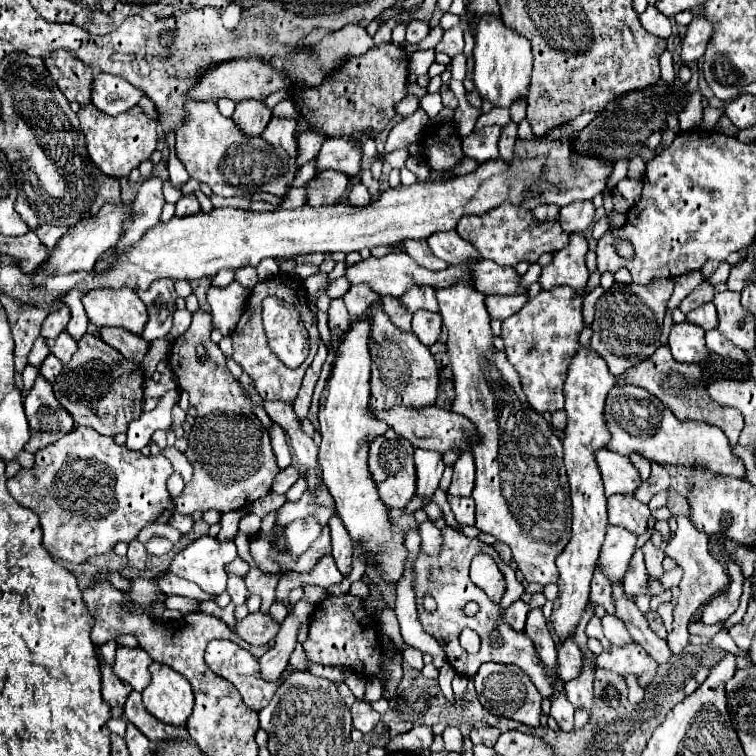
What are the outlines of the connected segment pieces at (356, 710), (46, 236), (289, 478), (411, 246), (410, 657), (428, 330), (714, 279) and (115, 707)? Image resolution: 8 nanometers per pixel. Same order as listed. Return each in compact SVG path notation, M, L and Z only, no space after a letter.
M356 700L356 702L352 704L350 712L352 712L354 728L360 730L362 734L368 734L368 732L378 724L378 720L380 720L380 714L374 712L368 702L362 702L362 700Z
M40 226L38 230L36 230L36 234L38 234L38 238L48 246L48 248L54 248L56 246L56 242L62 238L62 234L66 232L68 228L64 226Z
M288 466L284 470L278 472L278 476L274 478L274 484L272 484L272 490L278 492L278 494L286 494L286 490L300 478L300 470L294 468L294 466Z
M404 240L404 246L406 246L406 254L408 254L418 266L428 268L428 270L444 270L444 268L448 268L446 262L438 260L438 258L432 254L432 250L430 250L430 246L428 246L426 240Z
M406 646L404 650L402 650L402 658L404 658L404 662L408 662L412 668L416 668L416 670L422 670L424 668L423 662L423 653L420 650L416 650L416 648L410 648L410 646Z
M426 310L414 312L412 330L414 330L414 334L418 336L418 340L420 340L424 346L432 346L432 344L436 344L438 338L440 338L442 318L440 318L440 314L426 312Z
M723 261L720 263L715 273L706 280L713 286L720 282L725 282L728 279L730 268L731 265L727 261Z
M100 666L100 670L102 670L102 698L106 702L112 702L112 718L122 718L122 708L132 688L114 676L112 666Z

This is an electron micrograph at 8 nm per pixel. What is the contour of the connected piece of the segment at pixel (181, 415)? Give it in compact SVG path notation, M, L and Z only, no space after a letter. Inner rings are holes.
M176 404L174 410L172 410L172 422L174 422L174 432L176 432L176 436L184 436L184 428L182 428L184 420L186 420L186 412Z

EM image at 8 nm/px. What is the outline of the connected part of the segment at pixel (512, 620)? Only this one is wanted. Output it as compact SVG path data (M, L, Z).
M516 600L504 614L504 622L508 623L516 631L524 631L528 614L528 604L522 600Z

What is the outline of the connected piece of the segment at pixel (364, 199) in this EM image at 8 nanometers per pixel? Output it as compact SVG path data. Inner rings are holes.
M356 184L350 190L350 194L348 194L348 202L352 206L368 206L372 202L372 198L370 198L370 194L368 194L368 190L366 190L364 184Z

